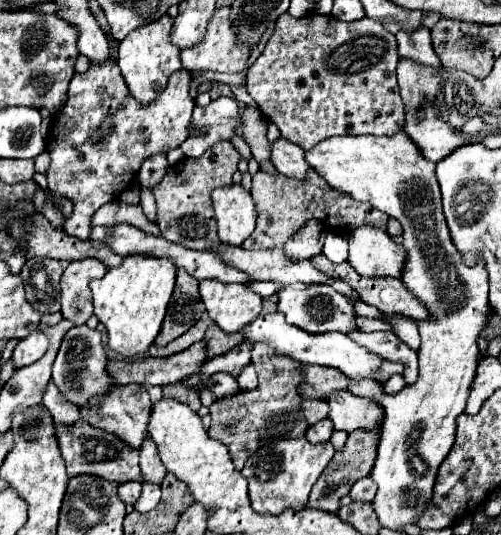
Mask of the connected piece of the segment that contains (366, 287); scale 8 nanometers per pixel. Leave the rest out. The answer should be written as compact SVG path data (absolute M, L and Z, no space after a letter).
M316 254L310 258L310 262L324 274L332 276L332 278L340 278L344 280L354 292L358 292L358 296L362 298L362 302L370 304L370 306L376 306L384 316L390 316L390 314L404 314L404 316L410 316L414 320L424 320L428 318L428 312L426 308L404 288L402 280L398 278L364 278L360 274L356 274L356 270L352 270L352 266L348 262L340 262L340 264L334 264L334 262L328 262L328 258L324 258L322 254Z

